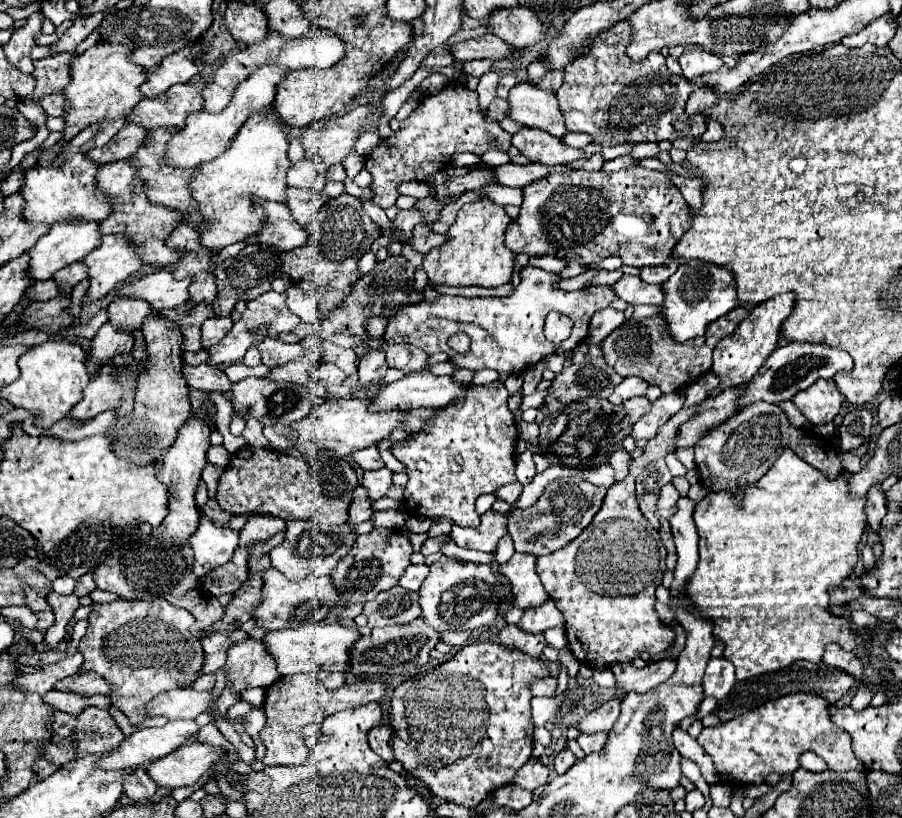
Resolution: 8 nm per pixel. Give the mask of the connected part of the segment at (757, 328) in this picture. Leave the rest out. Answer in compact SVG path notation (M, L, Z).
M792 292L778 294L778 296L770 298L768 302L762 302L760 306L756 306L750 312L750 316L744 322L740 322L738 330L734 330L728 338L722 338L716 344L712 372L720 378L720 384L710 392L710 396L718 396L726 388L740 386L740 384L746 384L752 380L752 374L756 374L756 370L764 364L764 358L768 358L768 354L772 354L772 350L776 350L778 340L780 340L780 326L788 318L792 308L794 308L794 294Z

